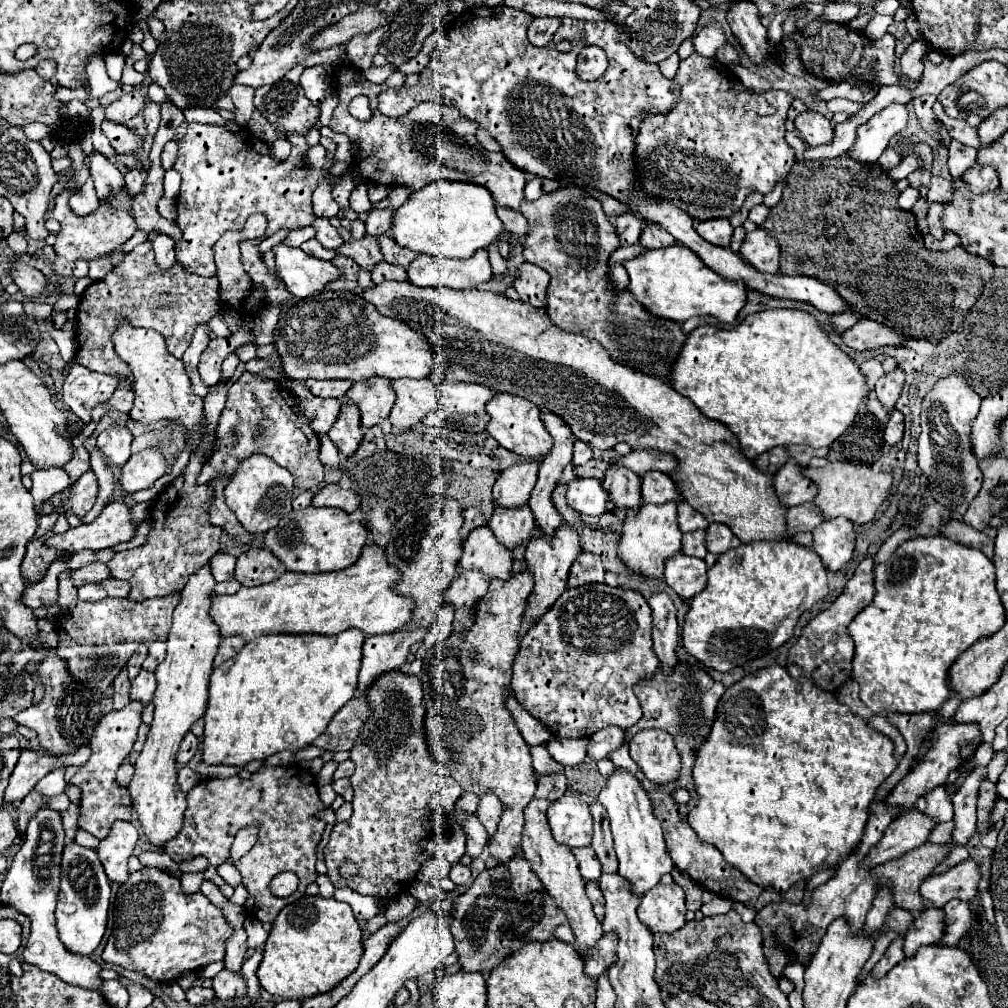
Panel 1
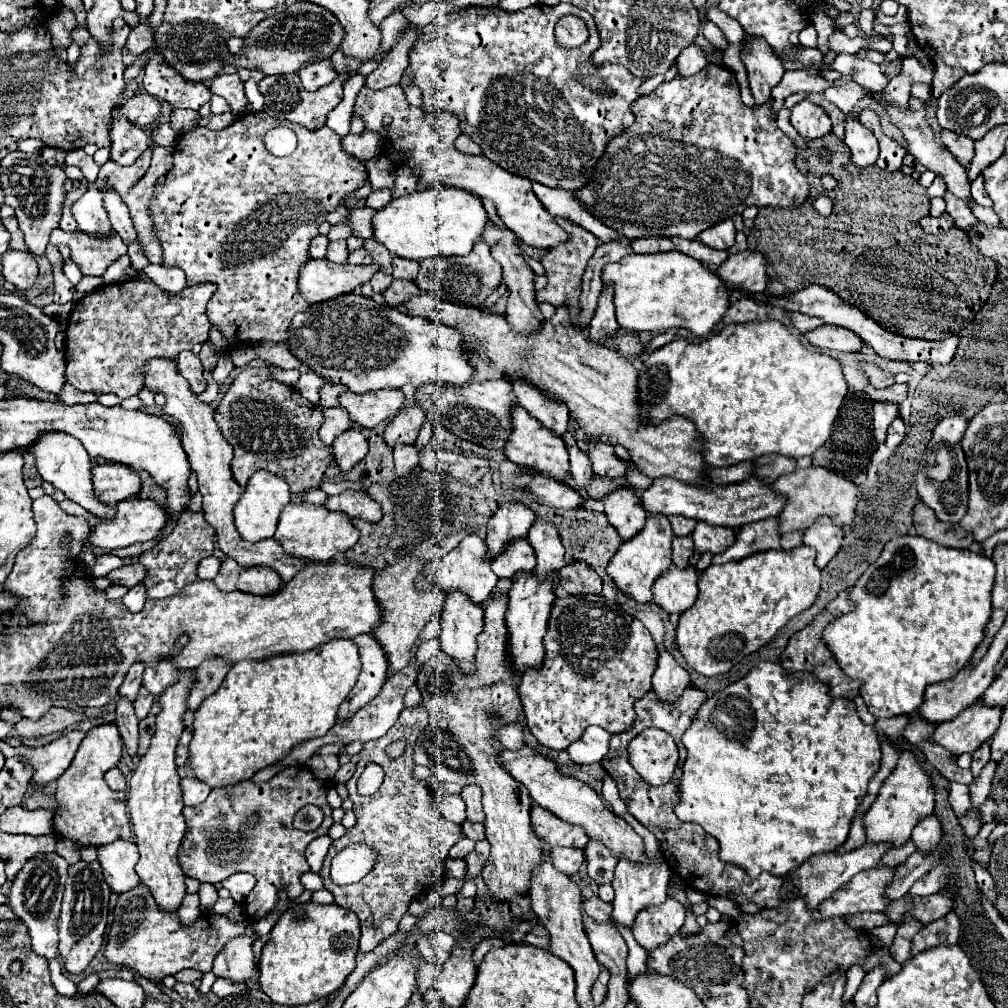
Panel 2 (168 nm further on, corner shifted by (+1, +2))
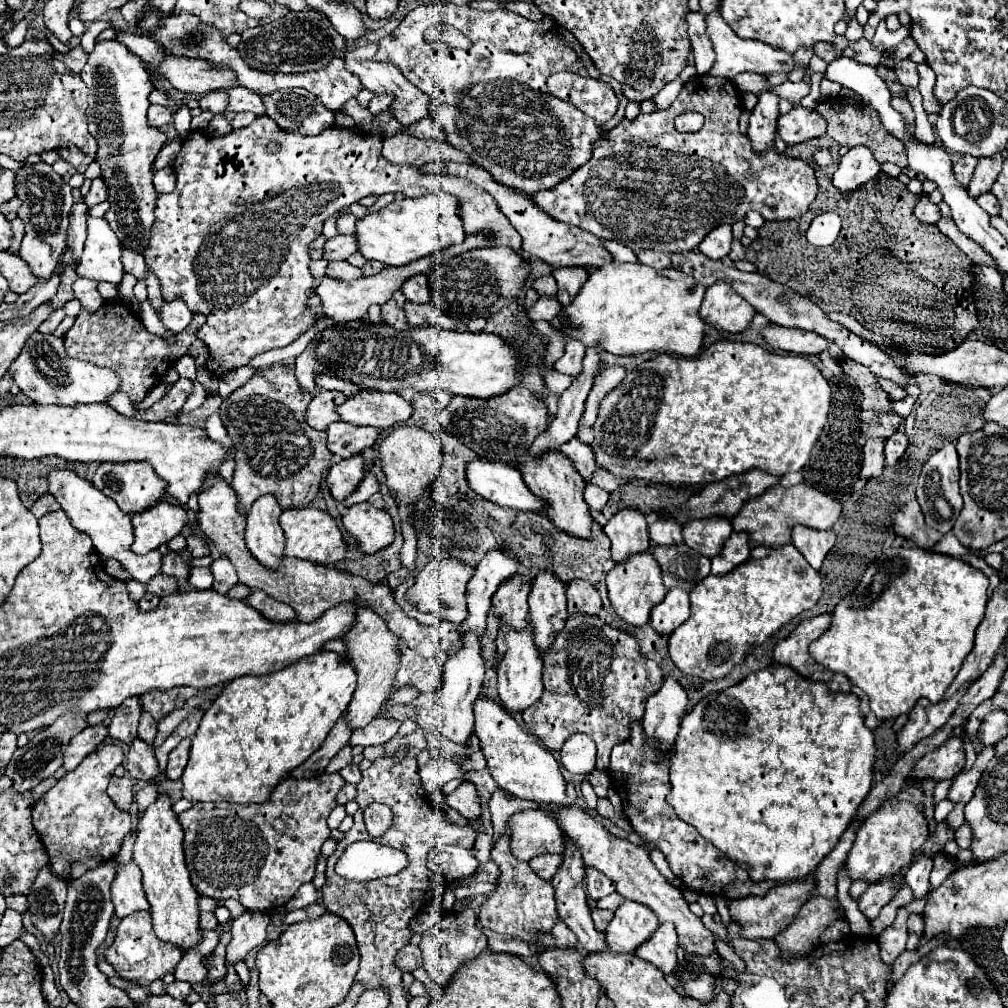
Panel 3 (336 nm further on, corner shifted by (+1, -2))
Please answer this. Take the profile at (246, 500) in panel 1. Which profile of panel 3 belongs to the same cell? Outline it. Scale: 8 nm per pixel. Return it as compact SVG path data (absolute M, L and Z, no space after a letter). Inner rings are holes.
M267 494L255 500L247 514L247 528L245 528L245 542L249 552L265 566L277 568L279 558L283 556L283 530L279 526L281 516L279 500Z

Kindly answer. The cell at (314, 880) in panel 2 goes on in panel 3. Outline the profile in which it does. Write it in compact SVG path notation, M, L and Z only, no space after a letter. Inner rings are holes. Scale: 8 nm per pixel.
M309 882L309 884L305 884L305 886L301 886L301 890L295 894L295 898L293 900L289 900L287 904L285 904L285 908L287 910L295 910L295 908L307 908L307 906L311 906L311 904L315 904L317 900L319 900L319 890L315 890L313 888L313 884Z

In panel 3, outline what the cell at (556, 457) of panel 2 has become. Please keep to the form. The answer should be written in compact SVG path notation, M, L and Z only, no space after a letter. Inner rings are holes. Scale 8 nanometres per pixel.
M559 450L547 452L543 456L531 456L527 452L521 458L519 470L521 470L523 480L529 486L529 490L549 502L549 510L545 514L555 522L555 526L559 530L569 532L571 536L579 536L579 538L589 538L591 536L593 518L589 514L587 502L583 500L585 480L583 480L583 476L579 476L579 472L575 472L575 466L571 464L571 460L561 456Z

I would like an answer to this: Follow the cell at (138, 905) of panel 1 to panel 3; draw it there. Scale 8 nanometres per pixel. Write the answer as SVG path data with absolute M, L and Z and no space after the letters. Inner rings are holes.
M145 910L133 912L125 916L117 930L115 930L115 940L105 952L107 962L117 970L117 974L125 980L135 980L139 986L149 986L157 978L163 978L167 972L173 972L177 962L183 958L183 950L177 948L175 944L163 942L153 934L151 926L151 914Z

